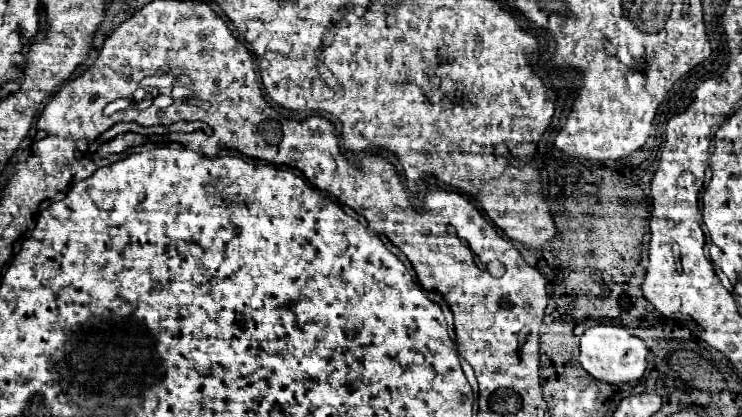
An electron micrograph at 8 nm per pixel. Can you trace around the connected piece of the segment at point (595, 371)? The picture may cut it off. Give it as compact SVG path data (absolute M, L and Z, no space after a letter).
M595 324L585 330L581 336L581 354L579 364L597 380L619 384L619 382L635 382L643 376L647 366L647 346L641 338L631 336L621 326L611 324Z

